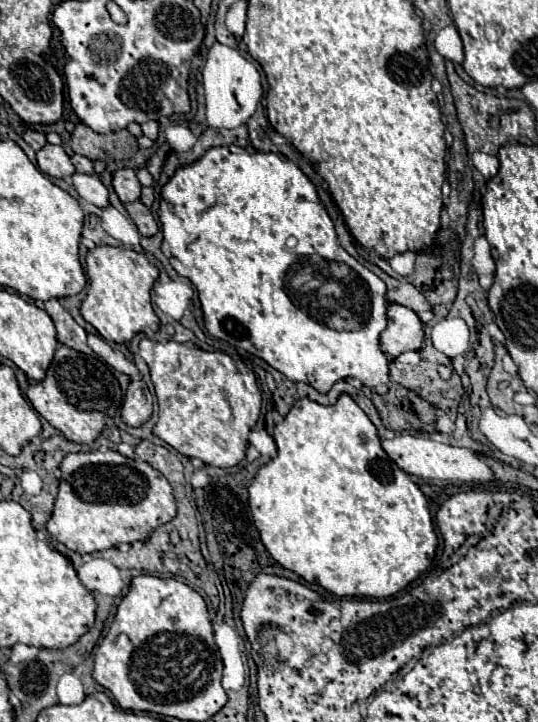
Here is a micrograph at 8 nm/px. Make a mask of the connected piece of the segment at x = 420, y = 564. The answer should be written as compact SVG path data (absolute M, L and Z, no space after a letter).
M347 393L339 395L335 405L319 405L317 401L311 401L311 399L299 399L291 407L291 411L283 419L283 423L279 423L275 427L273 437L275 437L275 443L277 443L277 457L271 459L267 465L263 465L257 471L257 477L251 481L251 485L249 485L249 507L251 507L253 523L259 531L261 543L265 545L269 555L279 565L283 565L285 569L289 569L295 575L303 577L307 583L311 583L311 585L317 583L323 589L327 589L329 593L339 595L339 597L385 599L385 597L391 597L391 595L399 593L403 587L407 587L411 581L415 581L433 563L435 549L437 549L437 535L433 531L433 521L431 521L429 505L427 505L427 499L425 499L423 491L409 479L409 475L403 469L395 467L395 463L387 457L387 453L383 451L381 441L377 437L375 425L357 407L357 403Z

